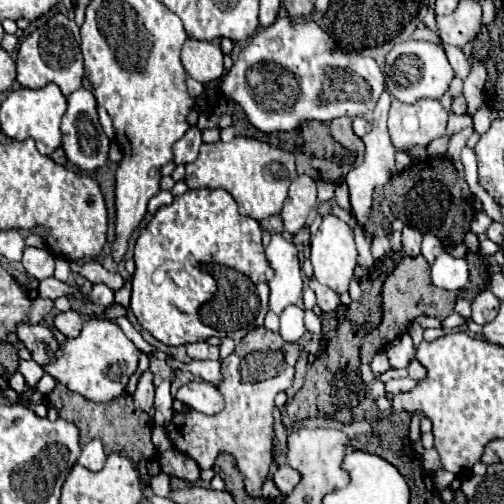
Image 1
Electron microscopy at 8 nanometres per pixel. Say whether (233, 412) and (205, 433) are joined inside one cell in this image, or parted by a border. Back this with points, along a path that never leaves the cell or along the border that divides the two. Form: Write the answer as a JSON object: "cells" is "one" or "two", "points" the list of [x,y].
{"cells":"one","points":[[220,423]]}

